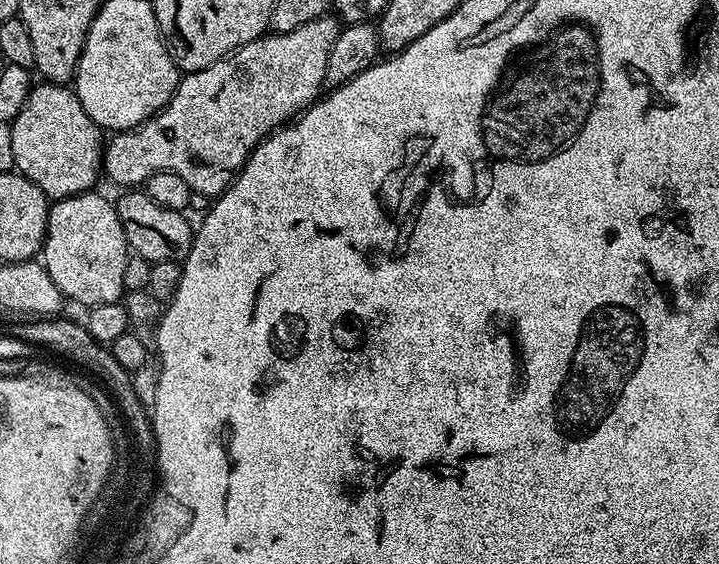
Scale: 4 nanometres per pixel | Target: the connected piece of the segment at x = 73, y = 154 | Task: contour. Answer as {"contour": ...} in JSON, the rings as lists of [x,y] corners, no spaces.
{"contour":[[[40,82],[33,87],[28,100],[22,106],[18,118],[10,122],[12,127],[12,163],[15,171],[30,178],[53,201],[65,200],[67,196],[76,196],[79,192],[91,192],[97,187],[96,179],[102,176],[102,140],[101,129],[82,110],[75,91],[71,87],[51,82]]]}

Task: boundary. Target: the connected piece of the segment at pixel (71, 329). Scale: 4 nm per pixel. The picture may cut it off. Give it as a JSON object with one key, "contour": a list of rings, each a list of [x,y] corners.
{"contour":[[[57,314],[47,318],[28,318],[23,321],[25,324],[16,324],[10,329],[11,335],[22,342],[31,345],[33,349],[45,348],[48,352],[53,352],[56,356],[65,356],[72,364],[77,364],[80,368],[85,368],[89,372],[89,377],[95,378],[99,383],[108,388],[118,390],[118,399],[123,404],[124,412],[135,421],[136,429],[144,441],[151,441],[152,421],[149,409],[134,394],[132,376],[122,366],[118,366],[118,358],[114,358],[111,347],[106,344],[99,344],[98,341],[86,330],[86,326],[79,319],[67,320],[64,314]]]}

